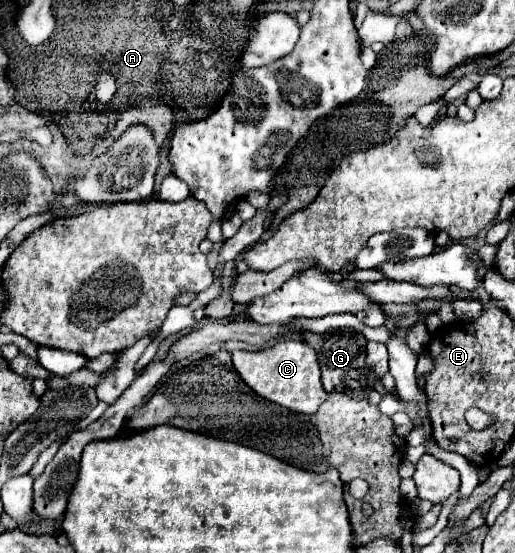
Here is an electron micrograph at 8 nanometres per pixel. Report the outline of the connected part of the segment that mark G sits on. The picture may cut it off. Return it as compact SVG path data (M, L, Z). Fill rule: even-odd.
M344 328L340 330L328 330L322 334L314 334L314 332L302 332L302 338L316 350L318 354L318 362L320 362L320 370L322 370L322 384L326 392L344 392L352 398L366 398L368 392L374 388L374 376L372 372L364 370L364 356L366 356L366 344L368 340L364 338L364 334L352 330L352 328Z

